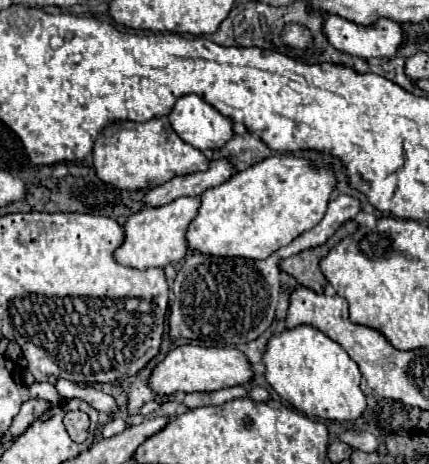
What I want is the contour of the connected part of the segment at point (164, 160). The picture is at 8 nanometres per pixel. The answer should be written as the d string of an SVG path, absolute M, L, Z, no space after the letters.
M152 118L148 122L118 122L104 128L96 138L94 168L102 182L116 186L120 190L142 190L154 188L168 182L174 176L204 172L210 160L186 144L172 128L168 118Z

